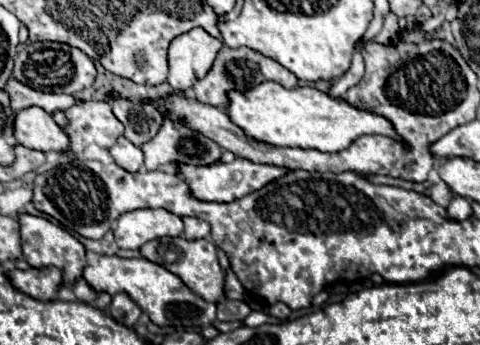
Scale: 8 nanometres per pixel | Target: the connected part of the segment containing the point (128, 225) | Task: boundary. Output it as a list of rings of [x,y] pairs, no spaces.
[[[140,208],[126,212],[116,220],[114,236],[118,248],[140,248],[148,240],[180,236],[182,230],[184,228],[180,216],[174,216],[164,208]]]

